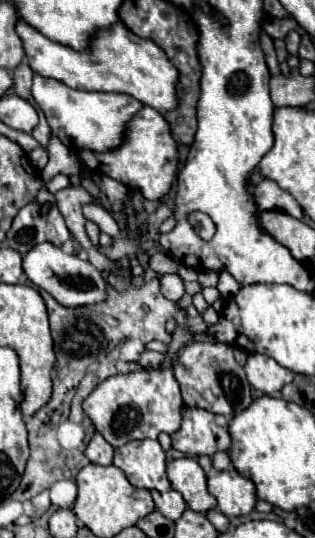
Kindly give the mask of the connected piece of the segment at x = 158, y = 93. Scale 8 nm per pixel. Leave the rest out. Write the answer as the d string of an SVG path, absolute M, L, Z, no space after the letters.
M25 21L17 23L17 33L23 41L31 69L43 77L59 79L61 83L81 91L123 91L159 113L173 111L179 105L179 97L175 95L179 71L175 71L175 65L167 59L167 55L163 55L163 49L157 43L127 31L121 21L111 29L97 33L89 53L75 53L71 47L47 39Z

